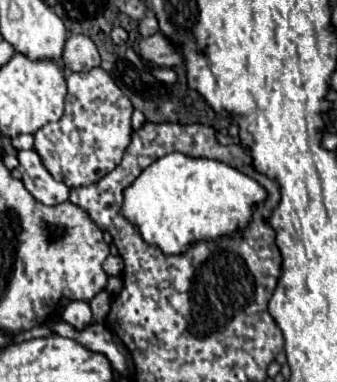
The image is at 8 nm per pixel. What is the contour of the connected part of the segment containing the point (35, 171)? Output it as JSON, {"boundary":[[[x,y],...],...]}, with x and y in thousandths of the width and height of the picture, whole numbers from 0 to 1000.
{"boundary":[[[59,393],[53,419],[59,419],[65,476],[113,529],[136,539],[166,539],[202,524],[202,508],[208,508],[202,487],[190,487],[184,476],[166,476],[148,461],[148,450],[131,440],[107,393]]]}

